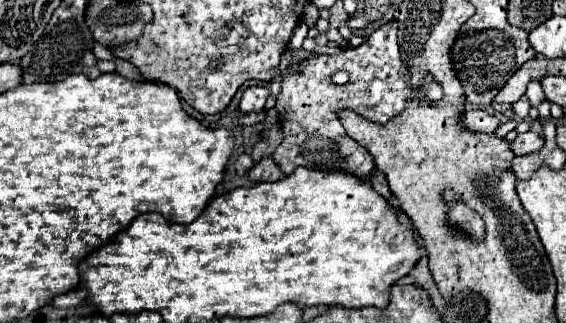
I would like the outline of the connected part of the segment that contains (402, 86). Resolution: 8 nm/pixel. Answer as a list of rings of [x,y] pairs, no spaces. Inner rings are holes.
[[[394,19],[376,29],[360,47],[346,49],[336,57],[310,57],[300,63],[302,69],[298,73],[286,71],[282,75],[282,93],[276,101],[276,109],[280,113],[284,139],[272,153],[272,159],[278,163],[284,175],[290,175],[294,167],[302,165],[308,169],[338,171],[350,173],[358,179],[370,179],[376,169],[372,155],[346,135],[342,123],[338,121],[338,113],[342,109],[352,109],[372,123],[388,123],[394,115],[402,113],[414,97],[426,101],[440,101],[444,97],[442,85],[436,83],[430,73],[426,73],[420,87],[410,85],[410,67],[406,67],[400,59],[396,33],[398,21]],[[336,71],[348,71],[350,81],[336,85],[332,81]]]

